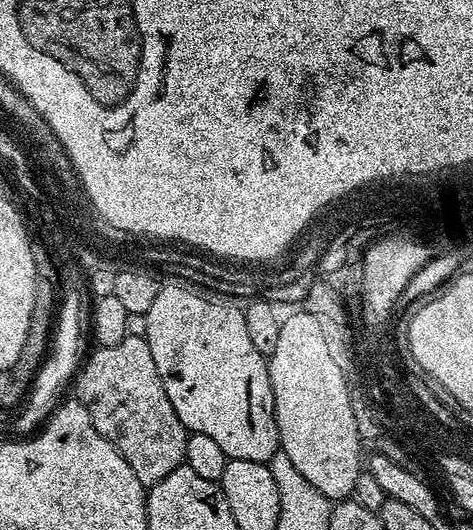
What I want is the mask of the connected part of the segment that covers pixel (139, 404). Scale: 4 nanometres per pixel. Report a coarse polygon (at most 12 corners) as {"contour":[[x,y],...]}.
{"contour":[[147,338],[83,359],[75,397],[144,487],[185,465]]}

